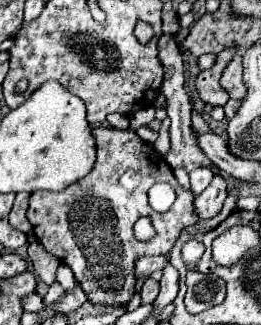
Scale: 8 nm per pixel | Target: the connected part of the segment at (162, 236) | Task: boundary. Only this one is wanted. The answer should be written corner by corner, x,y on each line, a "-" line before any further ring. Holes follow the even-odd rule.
98,126
92,130
92,134
96,138
96,152
98,152
98,158
96,158
92,172
62,192
34,192
30,196
28,220
32,224
32,230
34,230
34,236
38,238
38,242
50,254
54,254
60,262
64,262
72,268
76,280
82,284
86,296
92,302
120,306
120,304
128,302
134,294
134,260
138,256
168,254
170,252
168,248
174,246
176,236
180,234
180,228
196,222
194,196
176,182
164,156
158,154
154,150
154,146
140,140
140,136
132,128
116,130
110,126
-
156,182
170,184
178,194
174,206
164,214
154,212
148,204
148,190
-
142,216
148,216
152,220
154,230
156,230
156,234
150,240
136,240
136,236
134,236
134,224

